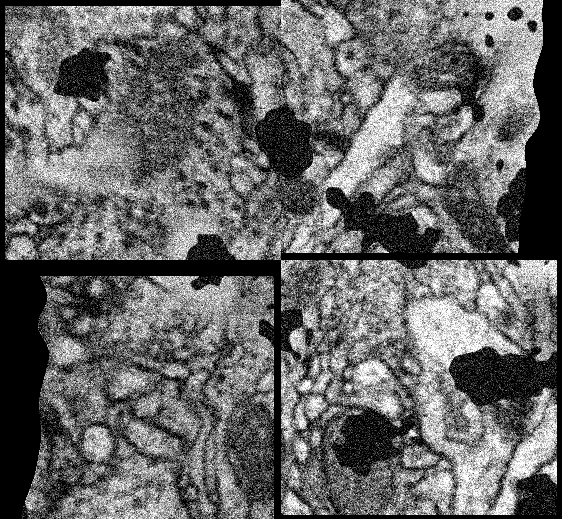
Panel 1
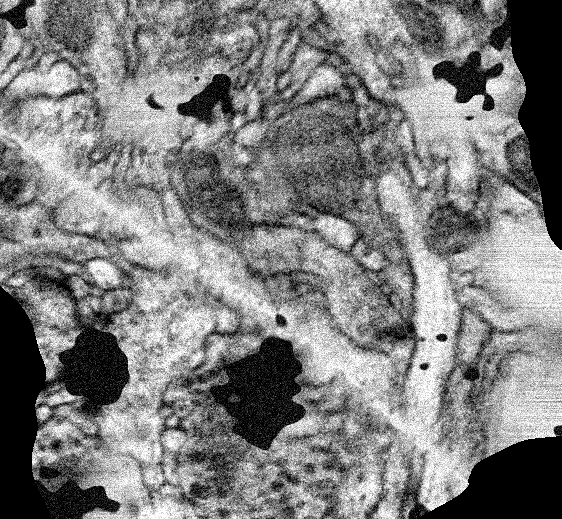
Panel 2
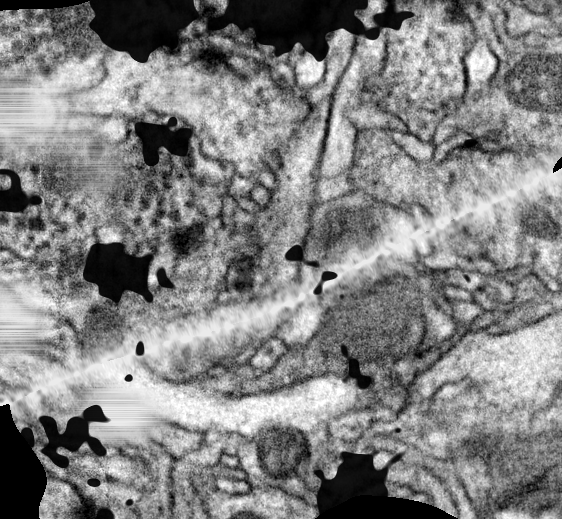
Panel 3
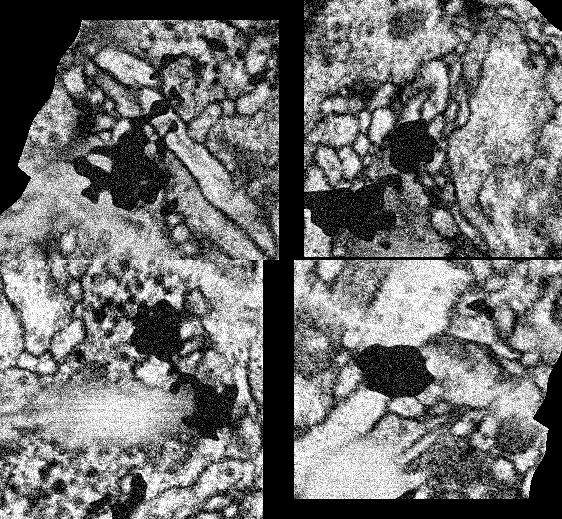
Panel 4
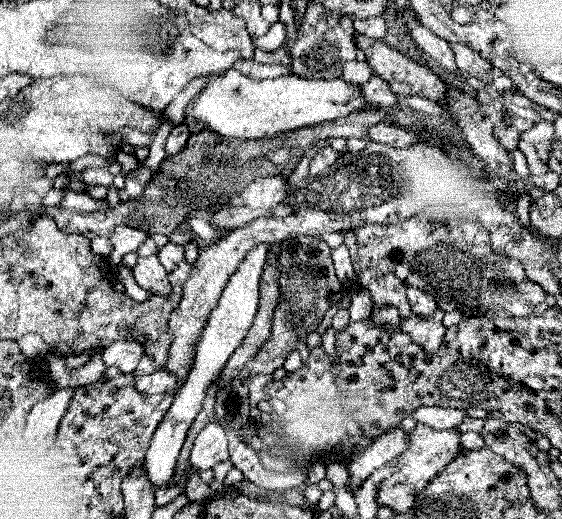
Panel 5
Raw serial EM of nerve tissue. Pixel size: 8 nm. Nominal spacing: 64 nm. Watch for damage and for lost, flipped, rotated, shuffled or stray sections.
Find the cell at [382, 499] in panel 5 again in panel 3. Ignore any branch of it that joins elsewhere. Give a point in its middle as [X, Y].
[244, 119]

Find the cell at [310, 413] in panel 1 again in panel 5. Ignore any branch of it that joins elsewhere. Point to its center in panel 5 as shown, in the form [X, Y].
[172, 254]

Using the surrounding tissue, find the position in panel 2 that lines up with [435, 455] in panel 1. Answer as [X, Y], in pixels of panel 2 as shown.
[387, 109]

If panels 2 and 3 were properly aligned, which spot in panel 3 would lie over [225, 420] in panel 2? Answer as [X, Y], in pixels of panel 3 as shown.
[132, 181]

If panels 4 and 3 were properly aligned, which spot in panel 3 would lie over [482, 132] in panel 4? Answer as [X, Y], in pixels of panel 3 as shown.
[498, 356]

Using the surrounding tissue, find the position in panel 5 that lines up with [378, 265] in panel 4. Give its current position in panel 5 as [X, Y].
[252, 150]

